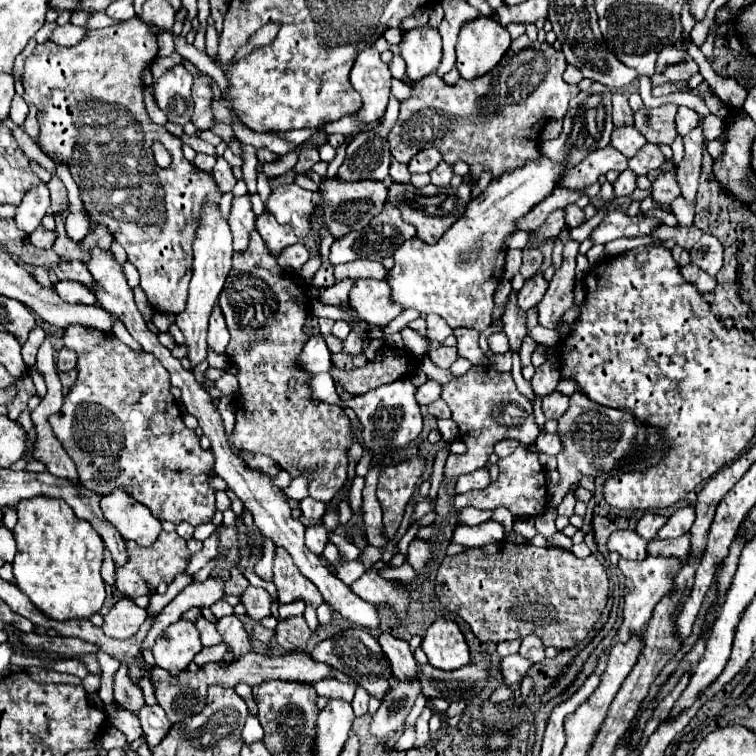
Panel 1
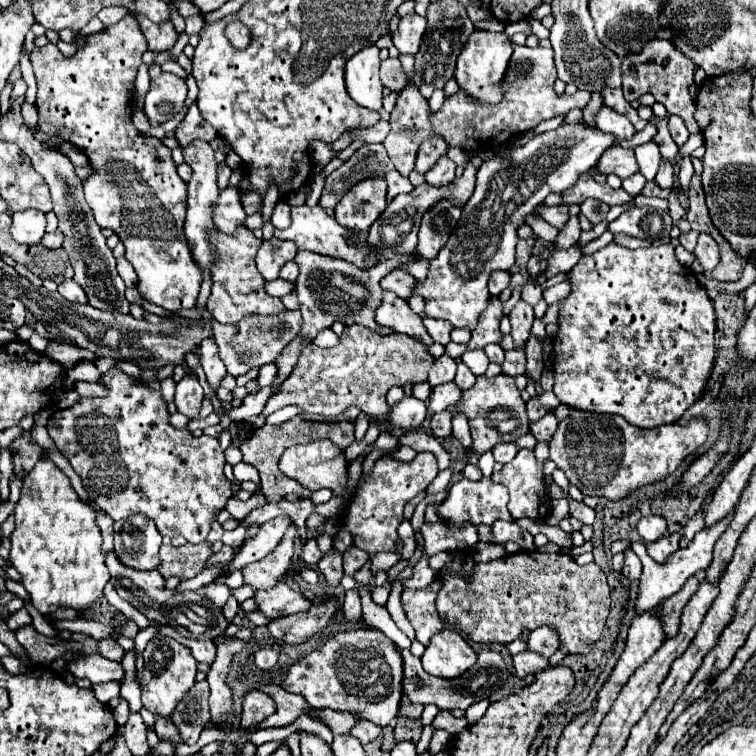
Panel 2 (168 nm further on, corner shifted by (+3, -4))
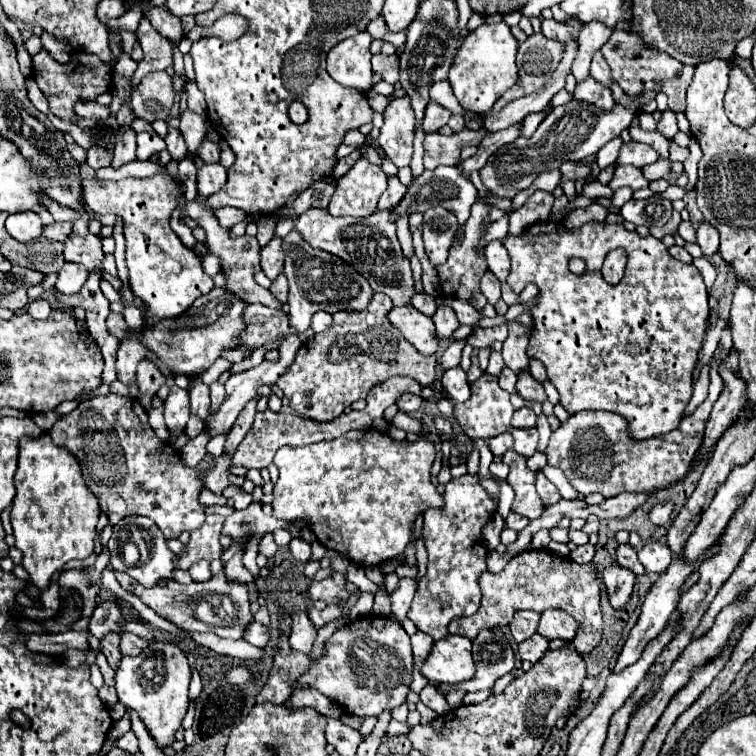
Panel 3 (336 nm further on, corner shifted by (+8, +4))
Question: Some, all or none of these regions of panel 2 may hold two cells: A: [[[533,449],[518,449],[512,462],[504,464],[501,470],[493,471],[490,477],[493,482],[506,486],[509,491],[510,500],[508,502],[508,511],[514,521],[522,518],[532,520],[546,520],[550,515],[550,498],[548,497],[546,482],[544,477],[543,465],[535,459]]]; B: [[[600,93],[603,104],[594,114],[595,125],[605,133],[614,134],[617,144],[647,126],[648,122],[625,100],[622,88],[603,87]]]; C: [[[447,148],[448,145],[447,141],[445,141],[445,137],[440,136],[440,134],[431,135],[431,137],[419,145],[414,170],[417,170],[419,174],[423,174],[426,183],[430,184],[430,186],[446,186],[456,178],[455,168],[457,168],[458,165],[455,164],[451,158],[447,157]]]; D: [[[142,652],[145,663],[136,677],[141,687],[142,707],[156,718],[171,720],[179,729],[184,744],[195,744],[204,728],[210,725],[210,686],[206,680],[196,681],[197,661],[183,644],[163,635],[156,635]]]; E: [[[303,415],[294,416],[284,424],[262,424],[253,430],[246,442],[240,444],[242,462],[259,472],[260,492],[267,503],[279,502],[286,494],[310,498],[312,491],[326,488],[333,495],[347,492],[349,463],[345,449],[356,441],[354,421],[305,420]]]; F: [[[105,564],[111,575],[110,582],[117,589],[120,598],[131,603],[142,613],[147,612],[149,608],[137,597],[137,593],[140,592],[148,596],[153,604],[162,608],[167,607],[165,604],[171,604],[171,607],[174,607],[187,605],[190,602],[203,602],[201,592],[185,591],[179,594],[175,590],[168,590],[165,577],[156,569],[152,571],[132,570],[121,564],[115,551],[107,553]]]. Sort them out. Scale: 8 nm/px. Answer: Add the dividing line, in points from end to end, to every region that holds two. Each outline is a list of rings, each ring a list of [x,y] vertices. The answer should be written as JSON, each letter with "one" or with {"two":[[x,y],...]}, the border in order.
{"A":"one","B":{"two":[[603,104],[622,113],[630,121],[635,131]]},"C":{"two":[[446,155],[442,155],[424,174]]},"D":{"two":[[195,680],[194,684],[177,703],[170,717],[171,719]]},"E":{"two":[[344,449],[323,438],[293,444],[279,457],[278,469],[311,491]]},"F":"one"}

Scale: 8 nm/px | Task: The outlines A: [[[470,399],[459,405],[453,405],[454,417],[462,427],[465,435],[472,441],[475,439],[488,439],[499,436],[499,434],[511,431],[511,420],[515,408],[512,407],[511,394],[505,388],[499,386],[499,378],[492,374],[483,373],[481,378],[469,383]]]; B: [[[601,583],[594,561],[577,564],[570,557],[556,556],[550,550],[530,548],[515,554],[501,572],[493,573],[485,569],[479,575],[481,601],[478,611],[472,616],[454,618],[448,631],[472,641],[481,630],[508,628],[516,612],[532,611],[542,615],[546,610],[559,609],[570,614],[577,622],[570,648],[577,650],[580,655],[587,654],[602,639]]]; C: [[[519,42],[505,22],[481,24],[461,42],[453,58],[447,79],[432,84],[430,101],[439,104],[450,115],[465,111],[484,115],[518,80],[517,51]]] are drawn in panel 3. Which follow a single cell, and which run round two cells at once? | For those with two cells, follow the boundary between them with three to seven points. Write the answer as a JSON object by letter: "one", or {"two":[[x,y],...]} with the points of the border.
{"A":"one","B":"one","C":{"two":[[447,79],[459,105],[464,111]]}}

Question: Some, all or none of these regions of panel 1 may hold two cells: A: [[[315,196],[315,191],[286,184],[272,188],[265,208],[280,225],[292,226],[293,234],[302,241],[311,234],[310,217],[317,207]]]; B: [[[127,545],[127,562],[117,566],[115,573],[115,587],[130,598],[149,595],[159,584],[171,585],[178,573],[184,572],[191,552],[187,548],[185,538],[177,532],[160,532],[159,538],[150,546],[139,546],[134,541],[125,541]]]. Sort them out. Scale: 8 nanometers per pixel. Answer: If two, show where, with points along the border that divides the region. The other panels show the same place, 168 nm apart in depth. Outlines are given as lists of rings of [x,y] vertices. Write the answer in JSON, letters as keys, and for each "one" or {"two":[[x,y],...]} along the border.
{"A":"one","B":"one"}

